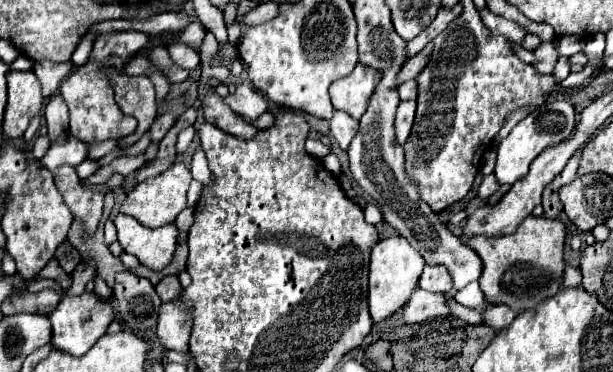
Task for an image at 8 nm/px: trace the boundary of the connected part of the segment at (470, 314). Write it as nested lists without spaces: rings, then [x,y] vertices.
[[[446,297],[448,299],[448,305],[452,307],[452,315],[462,319],[464,323],[468,325],[482,325],[484,319],[482,319],[482,313],[484,309],[470,309],[470,307],[462,307],[460,303],[454,301],[454,297]]]

